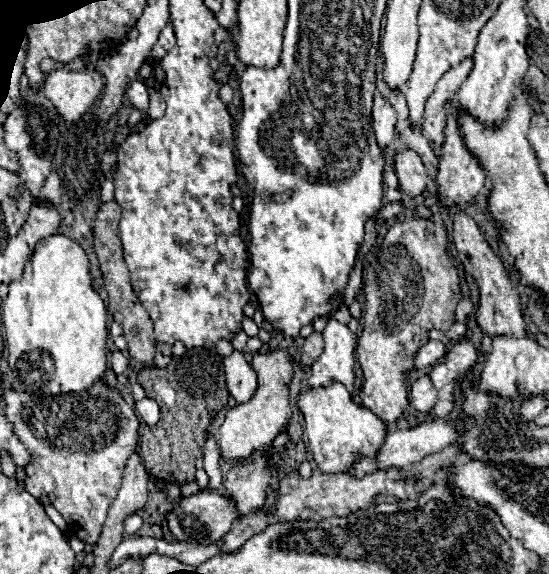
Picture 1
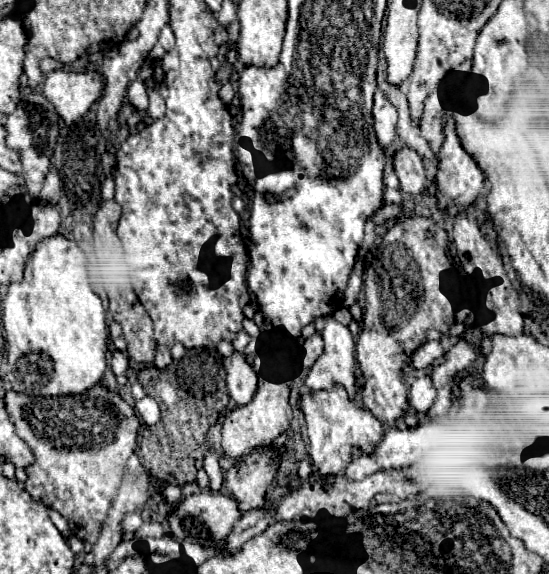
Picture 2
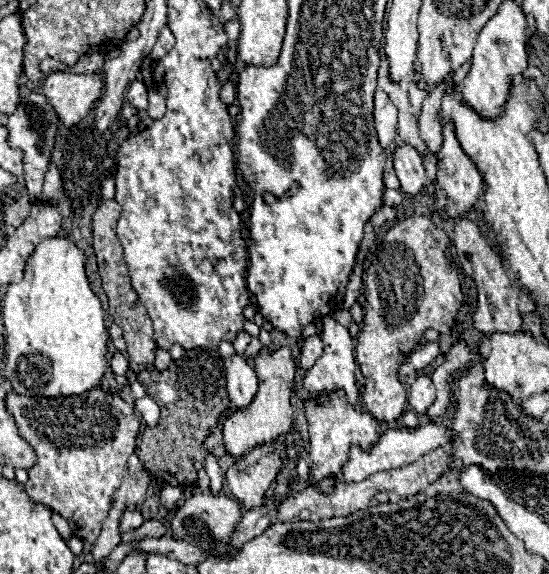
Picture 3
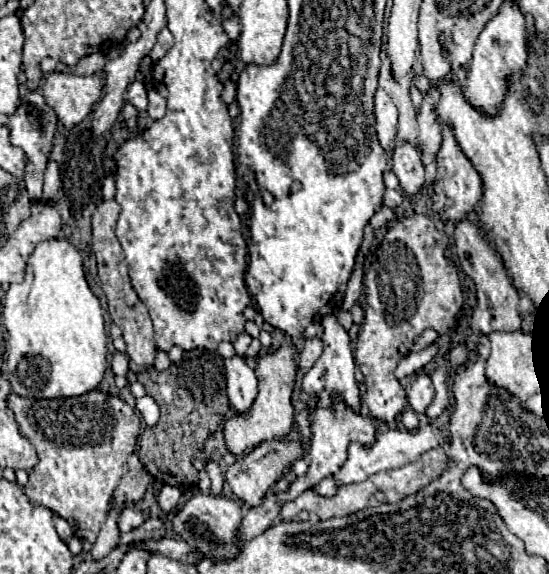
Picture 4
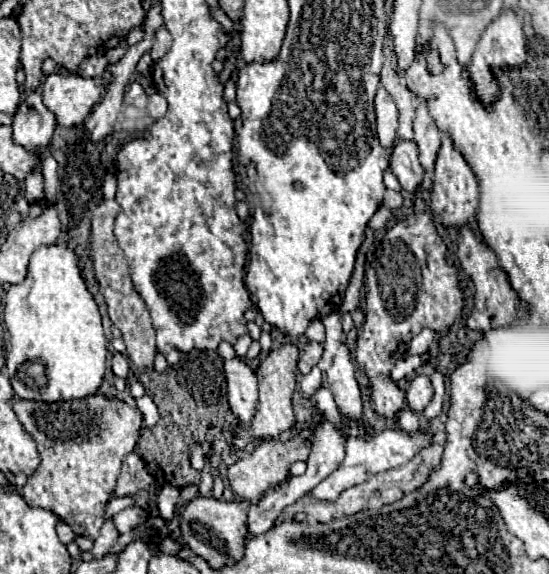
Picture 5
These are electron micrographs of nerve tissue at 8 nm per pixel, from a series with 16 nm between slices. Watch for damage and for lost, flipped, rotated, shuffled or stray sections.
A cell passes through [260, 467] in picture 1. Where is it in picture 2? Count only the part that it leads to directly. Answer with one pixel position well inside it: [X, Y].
[248, 480]

